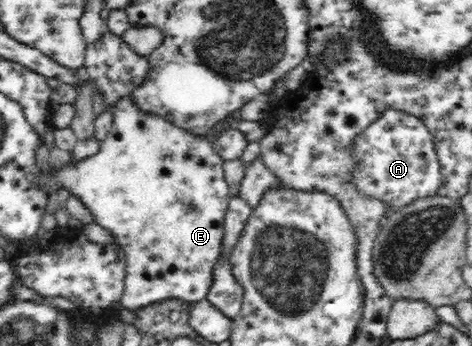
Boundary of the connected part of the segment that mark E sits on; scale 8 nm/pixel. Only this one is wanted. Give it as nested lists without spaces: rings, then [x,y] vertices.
[[[132,94],[115,101],[111,118],[109,133],[99,151],[76,165],[68,162],[59,170],[51,165],[49,174],[40,175],[42,187],[52,199],[67,195],[78,197],[92,211],[94,223],[108,230],[124,251],[126,274],[122,308],[135,311],[166,299],[182,299],[191,304],[206,299],[211,271],[220,256],[223,222],[232,197],[225,178],[225,159],[206,138],[194,136],[162,115],[143,111]]]

